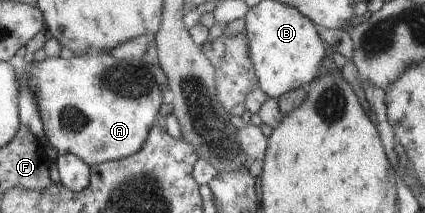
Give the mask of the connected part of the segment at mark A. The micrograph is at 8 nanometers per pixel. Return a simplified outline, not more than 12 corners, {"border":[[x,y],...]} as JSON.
{"border":[[111,53],[24,73],[48,144],[89,166],[143,148],[167,74]]}

